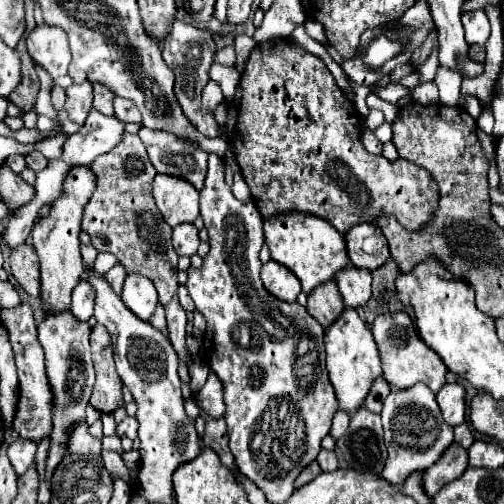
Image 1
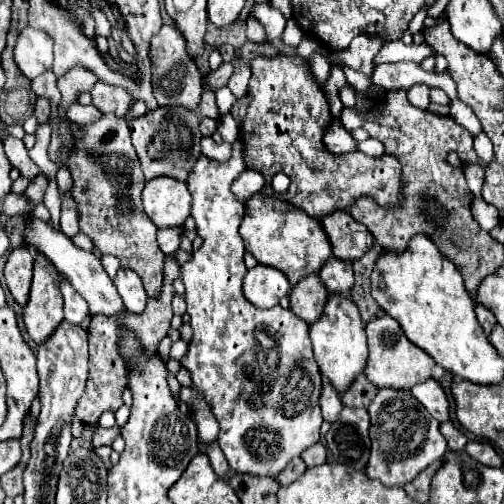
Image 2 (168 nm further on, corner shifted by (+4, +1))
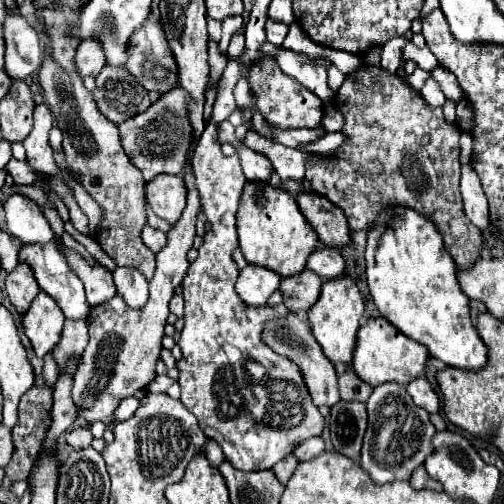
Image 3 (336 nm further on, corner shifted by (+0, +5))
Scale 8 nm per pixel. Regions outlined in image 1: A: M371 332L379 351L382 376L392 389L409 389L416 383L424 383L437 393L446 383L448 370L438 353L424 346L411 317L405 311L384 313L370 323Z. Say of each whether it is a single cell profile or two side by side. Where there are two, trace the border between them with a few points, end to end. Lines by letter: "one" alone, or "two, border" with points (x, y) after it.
A: one

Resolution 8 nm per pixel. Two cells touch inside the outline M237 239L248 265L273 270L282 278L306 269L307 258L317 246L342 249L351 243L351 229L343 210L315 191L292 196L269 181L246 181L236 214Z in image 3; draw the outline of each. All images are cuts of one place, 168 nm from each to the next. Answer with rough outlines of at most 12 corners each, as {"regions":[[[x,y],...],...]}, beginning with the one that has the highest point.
{"regions":[[[246,181],[236,214],[248,265],[282,278],[320,246],[296,197]],[[315,191],[297,205],[320,245],[351,243],[343,210]]]}

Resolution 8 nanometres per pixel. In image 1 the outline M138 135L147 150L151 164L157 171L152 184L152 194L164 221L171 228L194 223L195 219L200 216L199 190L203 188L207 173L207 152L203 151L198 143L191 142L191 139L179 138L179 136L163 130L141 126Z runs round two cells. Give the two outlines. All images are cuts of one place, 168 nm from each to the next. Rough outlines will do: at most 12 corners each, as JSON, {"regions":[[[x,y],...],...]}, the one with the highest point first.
{"regions":[[[145,126],[138,135],[157,174],[203,188],[198,143]],[[157,174],[155,205],[171,228],[200,216],[200,193],[173,175]]]}

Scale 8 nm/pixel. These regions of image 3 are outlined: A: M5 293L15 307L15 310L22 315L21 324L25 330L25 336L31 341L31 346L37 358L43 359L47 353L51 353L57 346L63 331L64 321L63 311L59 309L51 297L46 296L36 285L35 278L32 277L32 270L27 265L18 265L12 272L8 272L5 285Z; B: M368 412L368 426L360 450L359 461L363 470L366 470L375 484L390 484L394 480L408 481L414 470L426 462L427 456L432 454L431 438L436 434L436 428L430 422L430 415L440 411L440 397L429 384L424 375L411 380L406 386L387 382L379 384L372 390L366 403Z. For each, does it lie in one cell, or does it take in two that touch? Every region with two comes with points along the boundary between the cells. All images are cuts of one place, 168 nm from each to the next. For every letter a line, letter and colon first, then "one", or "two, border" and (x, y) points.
A: two, border (40, 291), (26, 311), (21, 314)
B: two, border (406, 386), (404, 389), (411, 400), (429, 415)

